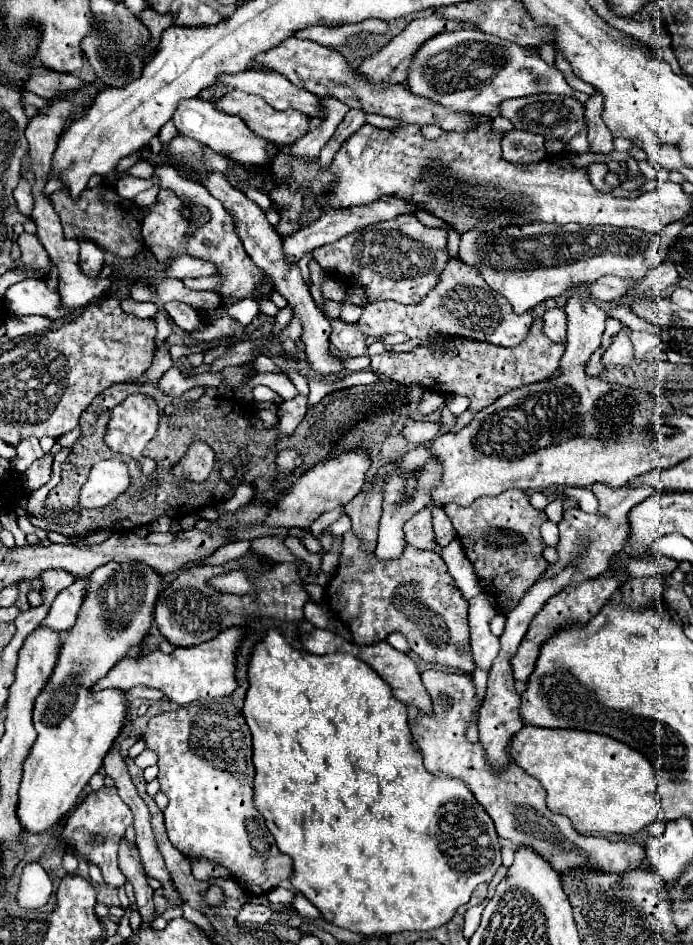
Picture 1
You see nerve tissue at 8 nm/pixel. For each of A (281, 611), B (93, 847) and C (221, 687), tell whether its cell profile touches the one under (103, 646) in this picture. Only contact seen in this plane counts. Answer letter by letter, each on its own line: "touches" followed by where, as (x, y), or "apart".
A: touches (156, 601)
B: touches (74, 807)
C: touches (109, 670)

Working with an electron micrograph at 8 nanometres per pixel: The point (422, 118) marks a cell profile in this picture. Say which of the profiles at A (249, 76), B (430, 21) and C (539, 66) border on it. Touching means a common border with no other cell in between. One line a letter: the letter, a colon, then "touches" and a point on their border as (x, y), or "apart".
A: touches (293, 83)
B: touches (375, 84)
C: touches (437, 103)

